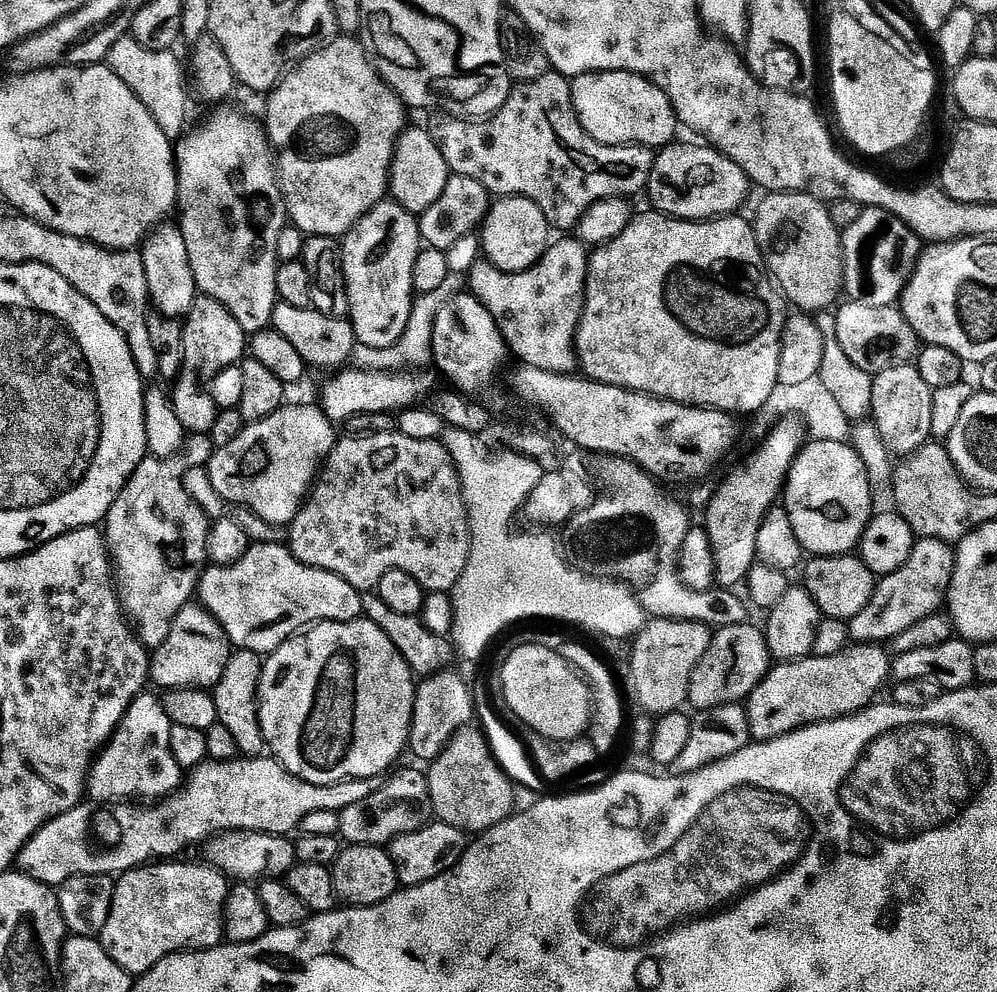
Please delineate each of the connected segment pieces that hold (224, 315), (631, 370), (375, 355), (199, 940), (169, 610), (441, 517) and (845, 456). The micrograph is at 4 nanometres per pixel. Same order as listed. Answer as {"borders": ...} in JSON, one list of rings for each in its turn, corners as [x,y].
{"borders":[[[[197,295],[194,306],[182,324],[184,330],[184,366],[171,389],[172,409],[178,414],[182,426],[189,432],[211,433],[218,409],[210,385],[223,371],[239,365],[246,356],[246,333],[242,326],[214,298]]],[[[648,210],[645,216],[637,215],[608,244],[599,245],[591,253],[588,262],[588,283],[584,297],[584,315],[576,329],[575,345],[578,360],[584,363],[583,375],[602,384],[612,384],[616,388],[629,388],[632,392],[645,392],[657,396],[659,400],[672,400],[675,404],[687,404],[693,408],[714,408],[718,412],[749,412],[755,414],[773,393],[778,378],[780,344],[784,338],[784,324],[790,315],[785,297],[770,279],[764,255],[760,253],[760,243],[756,240],[756,230],[751,223],[743,220],[743,215],[733,214],[715,220],[678,220],[655,210]]],[[[449,273],[446,281],[441,286],[432,290],[429,294],[418,294],[412,303],[410,320],[407,322],[406,330],[402,338],[389,348],[371,348],[360,344],[354,353],[354,364],[361,372],[395,372],[405,370],[416,372],[418,368],[431,365],[433,352],[433,330],[434,322],[445,305],[454,297],[461,295],[467,289],[467,275],[465,273]]],[[[178,862],[153,863],[139,869],[135,877],[136,893],[132,896],[132,909],[110,943],[114,962],[130,973],[149,972],[167,956],[188,949],[219,948],[225,939],[224,912],[228,905],[229,877],[207,862],[174,863]]],[[[145,458],[134,470],[128,485],[118,494],[114,506],[110,506],[106,517],[106,539],[114,565],[116,590],[127,619],[134,625],[144,647],[149,650],[163,649],[171,641],[168,639],[172,636],[172,623],[187,606],[188,599],[197,595],[202,573],[210,560],[209,518],[194,498],[186,494],[183,479],[179,475],[175,476],[168,467],[165,461]]],[[[400,431],[387,432],[386,434],[378,434],[377,436],[365,436],[363,434],[348,434],[348,437],[337,439],[336,446],[328,456],[328,459],[324,461],[322,465],[322,471],[319,473],[318,479],[315,481],[314,487],[311,489],[310,495],[307,497],[306,503],[303,505],[300,512],[297,514],[296,519],[292,521],[290,527],[286,532],[286,540],[290,545],[292,552],[298,557],[300,561],[304,564],[309,564],[311,568],[321,568],[327,572],[333,572],[338,574],[346,582],[350,582],[350,586],[357,588],[360,593],[368,594],[373,590],[379,589],[382,578],[386,578],[391,572],[405,572],[410,574],[416,579],[421,585],[423,585],[427,593],[433,592],[447,592],[451,593],[456,587],[456,583],[462,578],[462,574],[466,570],[466,562],[470,558],[470,550],[472,549],[472,526],[468,519],[468,507],[464,505],[464,491],[460,485],[460,474],[459,470],[456,468],[455,461],[452,460],[452,455],[450,455],[447,449],[444,448],[443,443],[440,440],[419,440],[418,438],[406,438]]],[[[822,440],[805,443],[796,455],[792,469],[788,471],[788,482],[782,493],[782,507],[788,511],[790,526],[794,526],[794,534],[798,534],[798,542],[804,547],[805,553],[813,557],[855,553],[874,513],[866,466],[851,443]]]]}

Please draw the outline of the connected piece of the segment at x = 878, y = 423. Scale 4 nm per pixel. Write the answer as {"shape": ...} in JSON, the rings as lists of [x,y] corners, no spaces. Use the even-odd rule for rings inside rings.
{"shape":[[[899,364],[890,370],[875,373],[873,380],[873,402],[871,419],[889,453],[907,458],[929,443],[930,410],[934,389],[926,386],[922,374],[912,364]]]}

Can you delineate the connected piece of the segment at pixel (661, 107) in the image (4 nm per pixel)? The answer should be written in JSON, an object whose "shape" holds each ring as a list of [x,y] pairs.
{"shape":[[[587,72],[571,77],[572,105],[580,124],[603,144],[630,144],[653,150],[667,148],[677,139],[678,121],[670,98],[660,87],[633,72]]]}

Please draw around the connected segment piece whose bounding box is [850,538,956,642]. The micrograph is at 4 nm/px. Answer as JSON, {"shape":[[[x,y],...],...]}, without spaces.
{"shape":[[[920,538],[912,545],[910,558],[898,570],[894,570],[889,576],[883,577],[877,583],[876,592],[872,595],[872,601],[850,621],[850,632],[860,642],[892,642],[902,630],[910,630],[914,622],[922,622],[930,614],[941,611],[945,603],[948,589],[952,586],[952,575],[956,570],[956,554],[953,545],[947,540],[929,540]]]}

